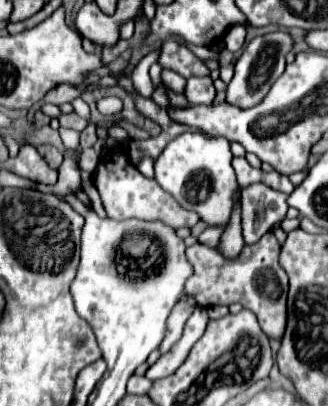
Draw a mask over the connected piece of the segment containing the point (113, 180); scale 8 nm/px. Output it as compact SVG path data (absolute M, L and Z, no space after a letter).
M114 148L102 156L94 170L94 186L99 192L102 204L109 218L142 218L142 220L164 220L164 224L172 224L172 228L194 226L200 216L196 212L184 210L168 192L160 188L154 178L146 178L138 172L138 168L130 162L124 148Z

